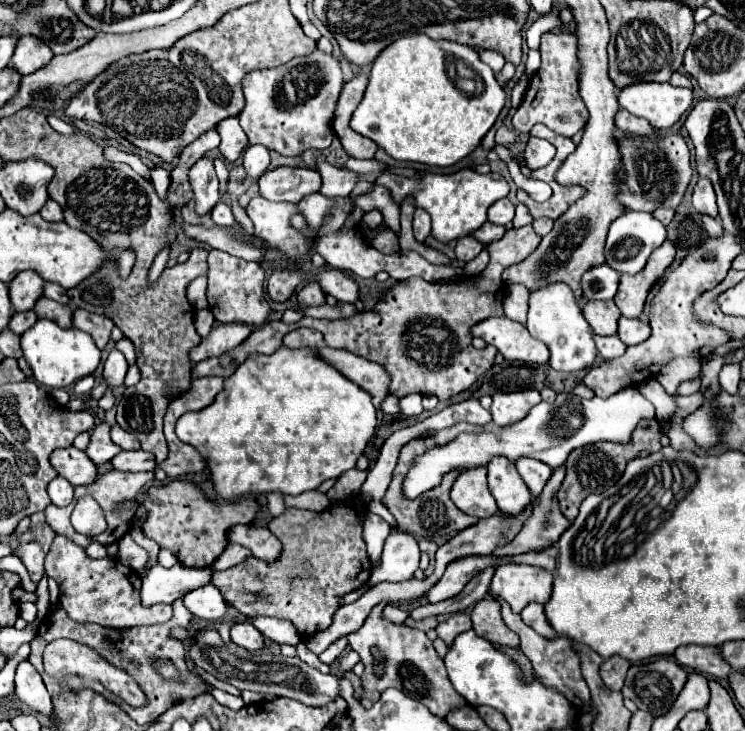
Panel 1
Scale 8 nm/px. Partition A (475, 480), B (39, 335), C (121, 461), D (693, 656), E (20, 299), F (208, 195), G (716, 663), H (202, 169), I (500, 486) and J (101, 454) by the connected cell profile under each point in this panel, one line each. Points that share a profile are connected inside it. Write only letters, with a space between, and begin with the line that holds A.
A
B
C
D G
E
F H
I
J

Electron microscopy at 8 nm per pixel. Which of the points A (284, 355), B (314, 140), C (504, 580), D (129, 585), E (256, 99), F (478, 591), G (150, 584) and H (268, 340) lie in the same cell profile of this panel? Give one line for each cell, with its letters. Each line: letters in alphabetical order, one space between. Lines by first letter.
A
B E
C
D
F
G
H

